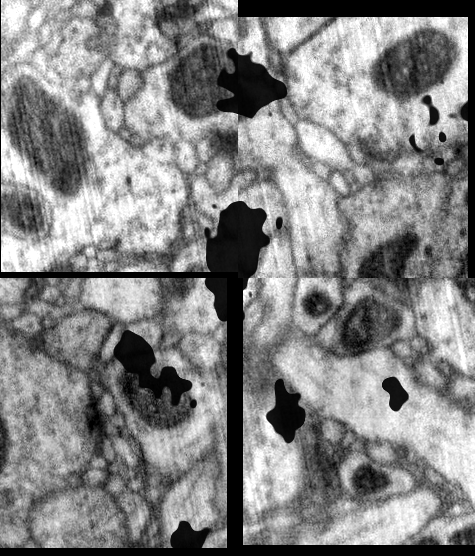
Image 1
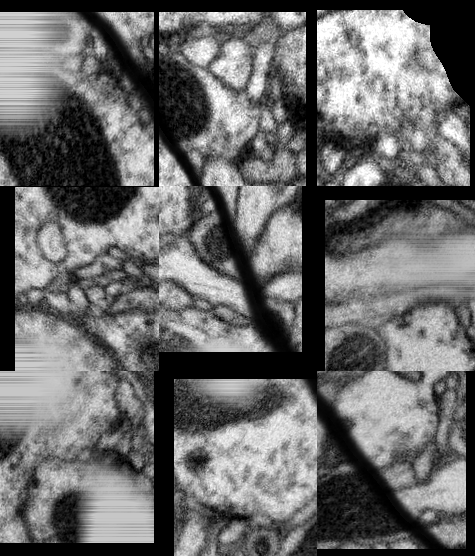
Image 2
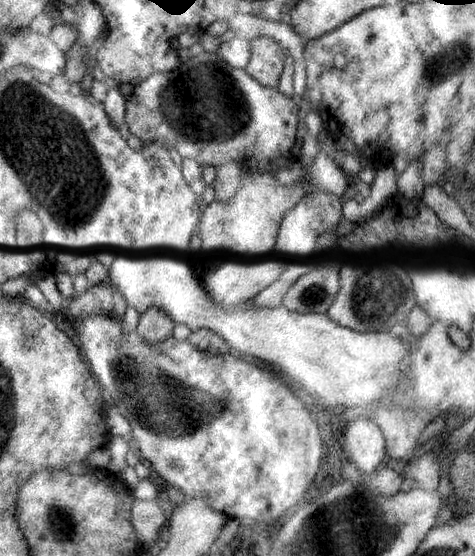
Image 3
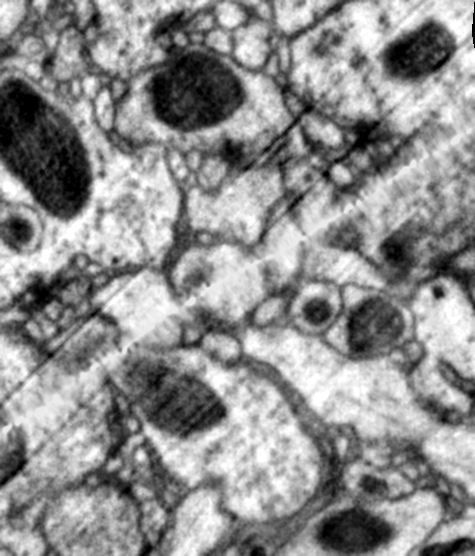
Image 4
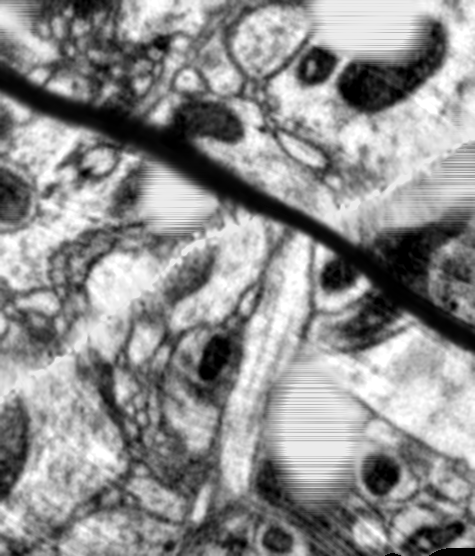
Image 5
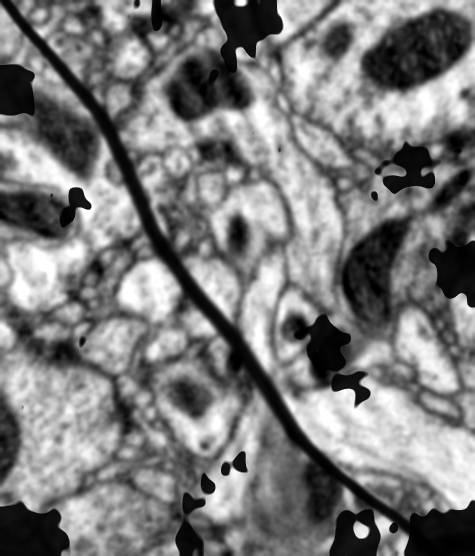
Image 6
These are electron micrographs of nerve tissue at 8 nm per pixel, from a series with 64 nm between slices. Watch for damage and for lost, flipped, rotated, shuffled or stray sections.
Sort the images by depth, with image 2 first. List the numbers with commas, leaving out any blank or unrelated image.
2, 3, 4, 1, 6, 5

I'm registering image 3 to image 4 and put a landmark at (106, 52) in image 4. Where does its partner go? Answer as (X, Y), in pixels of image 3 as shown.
(117, 61)

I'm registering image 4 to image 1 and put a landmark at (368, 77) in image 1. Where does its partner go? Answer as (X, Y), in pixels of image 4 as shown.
(369, 66)

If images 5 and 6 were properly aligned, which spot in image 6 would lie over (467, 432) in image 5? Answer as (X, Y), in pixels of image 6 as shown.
(425, 458)

